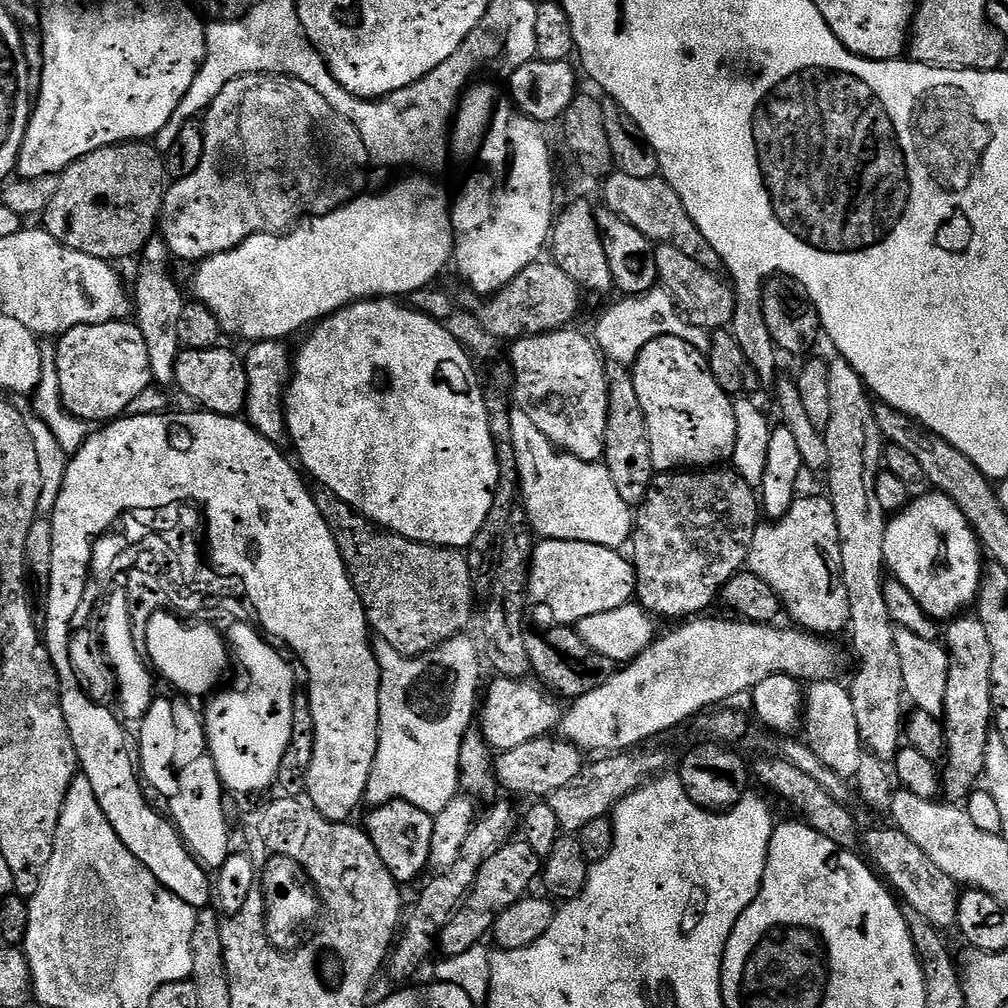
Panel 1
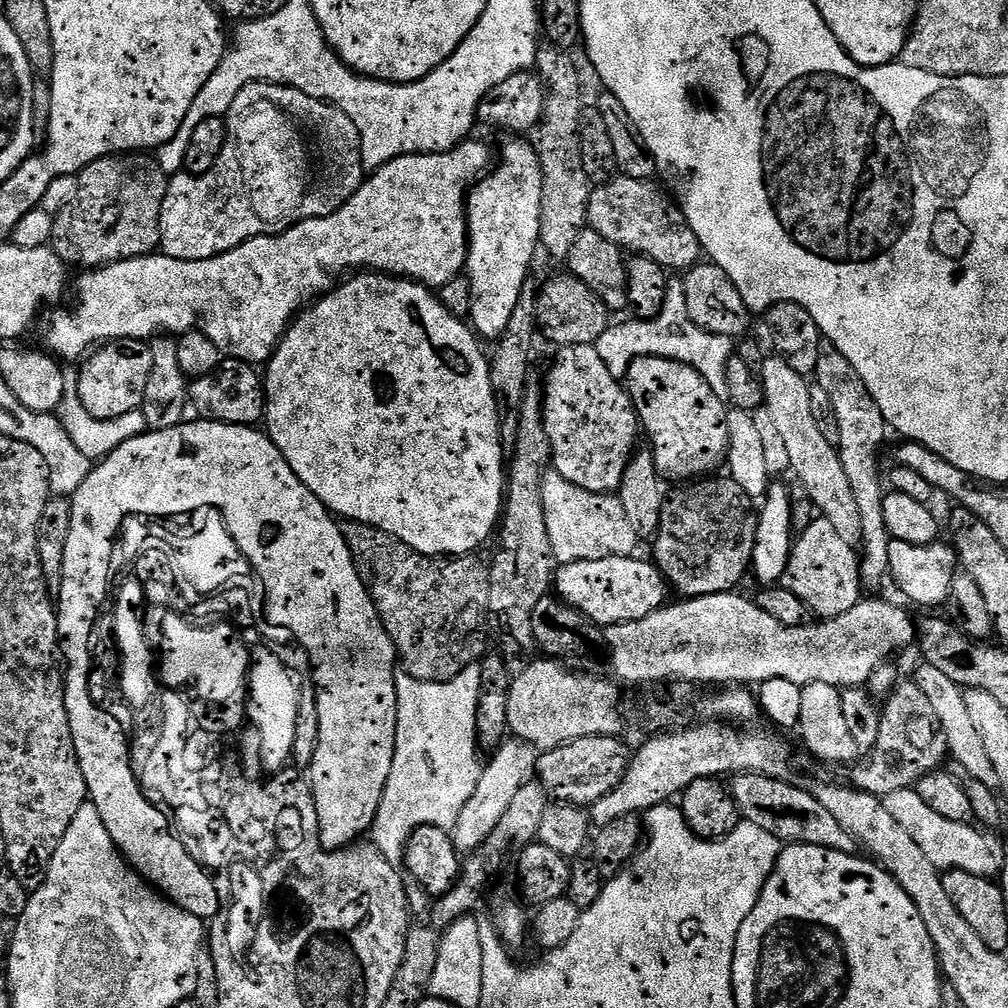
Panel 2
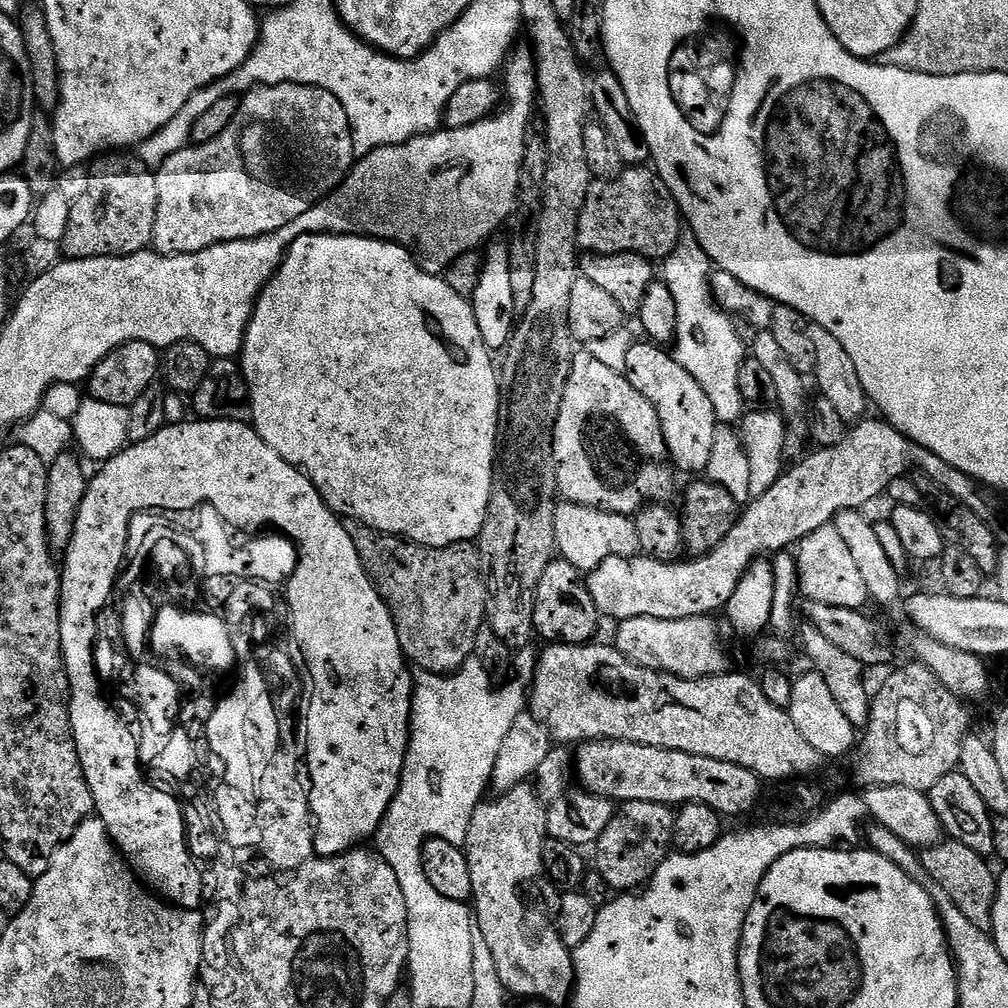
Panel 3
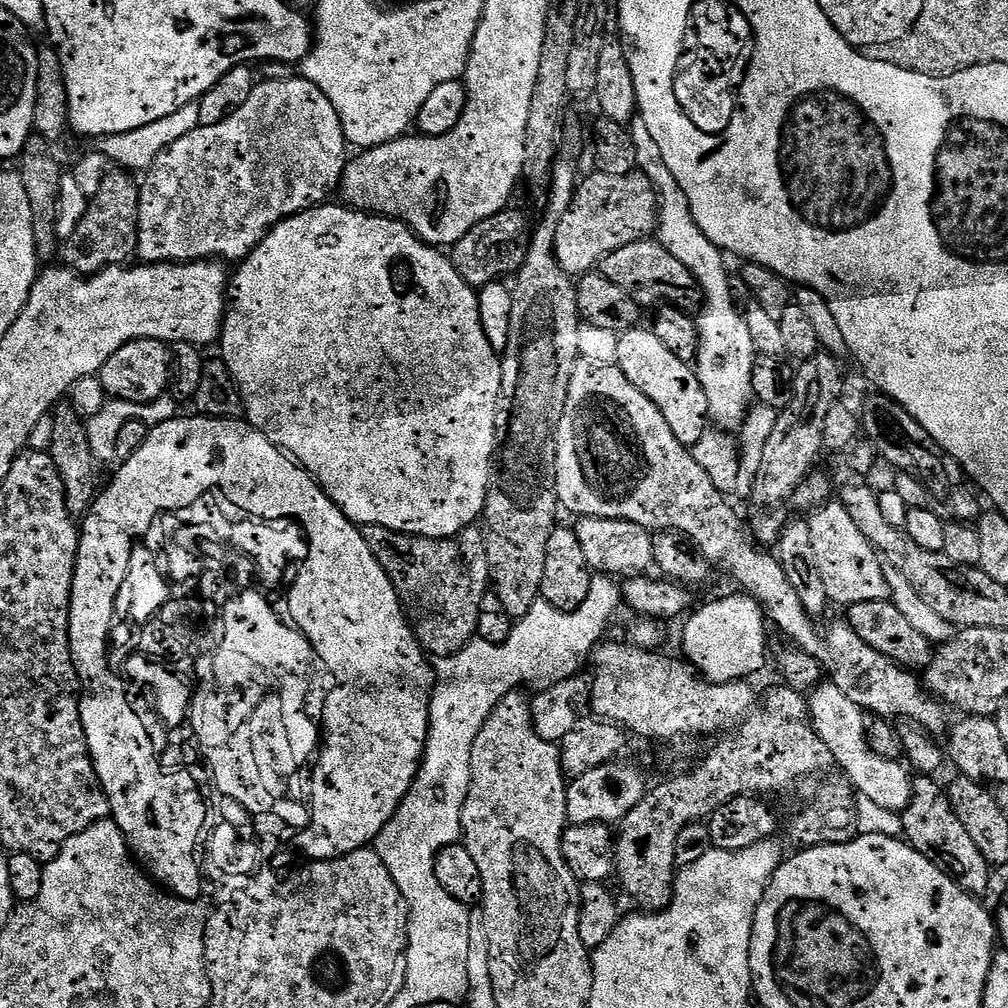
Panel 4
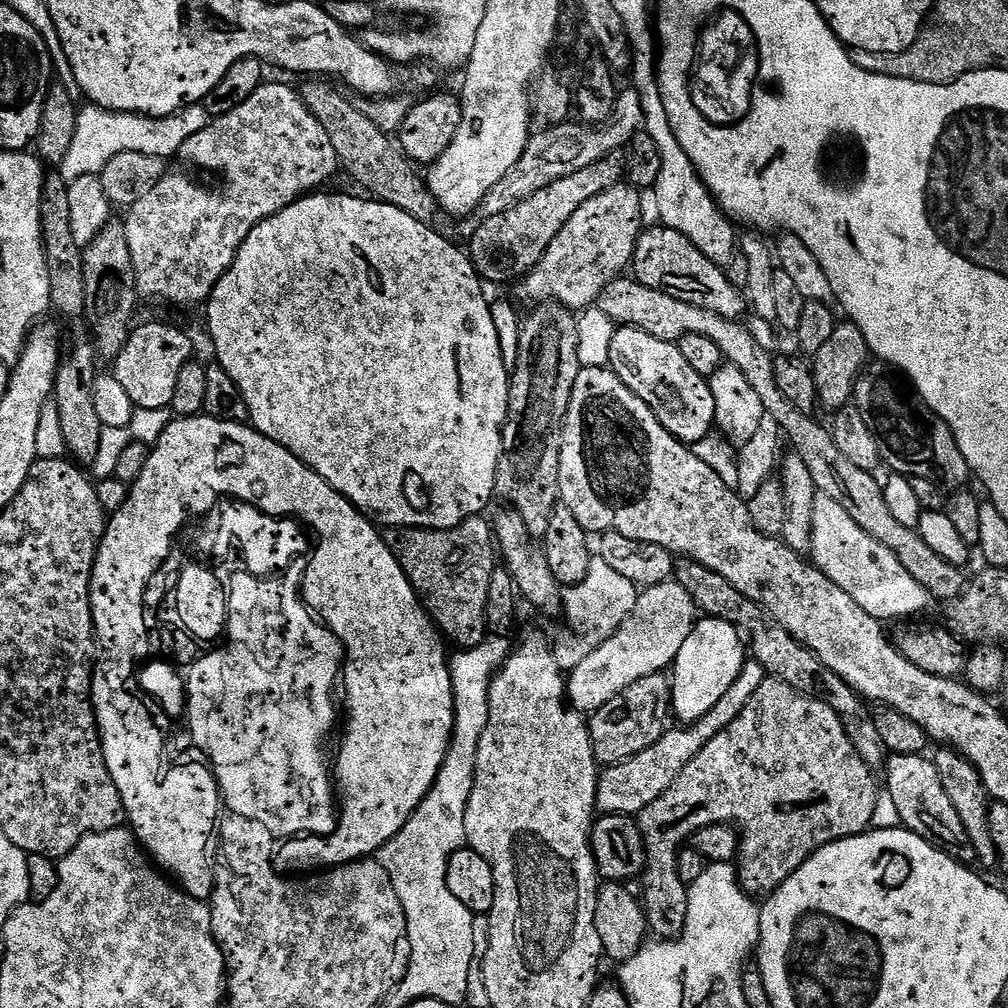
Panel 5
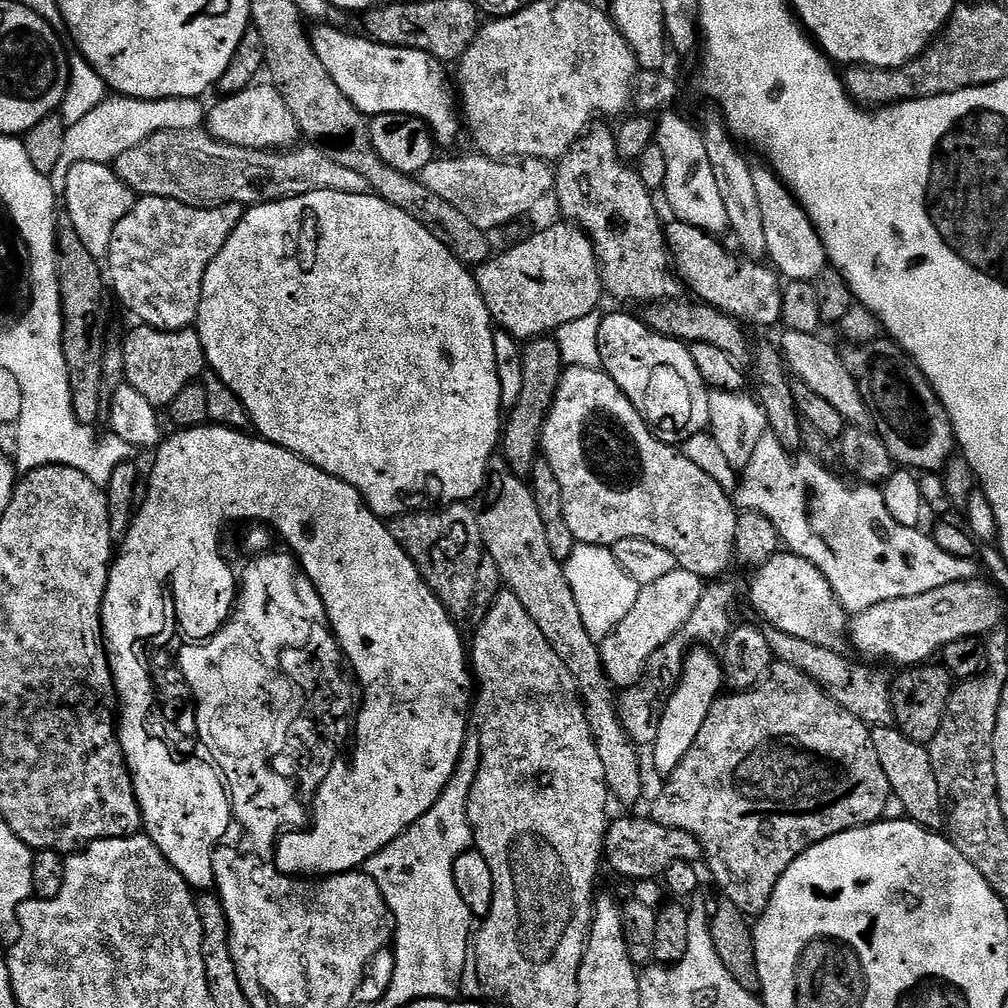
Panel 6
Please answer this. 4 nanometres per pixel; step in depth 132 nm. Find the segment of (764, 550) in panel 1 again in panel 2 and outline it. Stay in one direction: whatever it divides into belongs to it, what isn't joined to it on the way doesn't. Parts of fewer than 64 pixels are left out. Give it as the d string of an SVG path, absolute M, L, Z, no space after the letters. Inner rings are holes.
M823 518L816 521L795 537L792 556L788 559L786 571L787 587L798 594L803 603L821 617L837 616L862 599L860 565L853 545L842 542L838 530Z

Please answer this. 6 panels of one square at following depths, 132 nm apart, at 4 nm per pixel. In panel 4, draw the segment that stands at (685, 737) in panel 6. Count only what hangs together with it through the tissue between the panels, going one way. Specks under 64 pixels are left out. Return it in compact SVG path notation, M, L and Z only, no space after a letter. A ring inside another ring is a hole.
M739 595L712 600L709 604L702 605L696 613L693 611L683 621L685 622L683 655L687 663L711 684L735 684L747 681L752 678L748 676L762 671L764 663L767 660L769 663L770 660L770 652L768 656L770 628L766 623L764 610L753 596Z

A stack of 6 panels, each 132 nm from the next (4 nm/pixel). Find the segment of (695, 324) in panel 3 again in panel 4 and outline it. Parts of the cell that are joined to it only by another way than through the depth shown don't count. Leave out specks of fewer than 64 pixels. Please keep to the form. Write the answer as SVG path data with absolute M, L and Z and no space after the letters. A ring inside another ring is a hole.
M637 119L630 131L638 150L637 169L643 172L658 193L658 239L660 244L678 258L694 274L704 289L704 303L695 317L700 335L700 350L696 355L694 371L706 390L708 418L721 432L739 433L746 422L748 409L753 407L752 371L758 359L750 326L744 321L745 313L736 309L732 301L732 284L728 281L725 253L702 232L690 208L690 202L678 184L671 168L662 156L658 142L644 120Z

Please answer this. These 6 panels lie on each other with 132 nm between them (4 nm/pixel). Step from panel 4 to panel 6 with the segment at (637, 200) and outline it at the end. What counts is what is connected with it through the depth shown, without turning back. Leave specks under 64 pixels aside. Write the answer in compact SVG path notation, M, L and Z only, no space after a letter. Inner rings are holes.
M559 222L545 232L536 232L529 240L513 246L509 252L493 255L488 263L477 267L474 275L482 298L492 315L497 329L509 332L516 340L531 342L555 333L556 329L578 318L586 318L597 311L600 296L605 295L600 261L596 259L596 247L581 228L571 222Z

